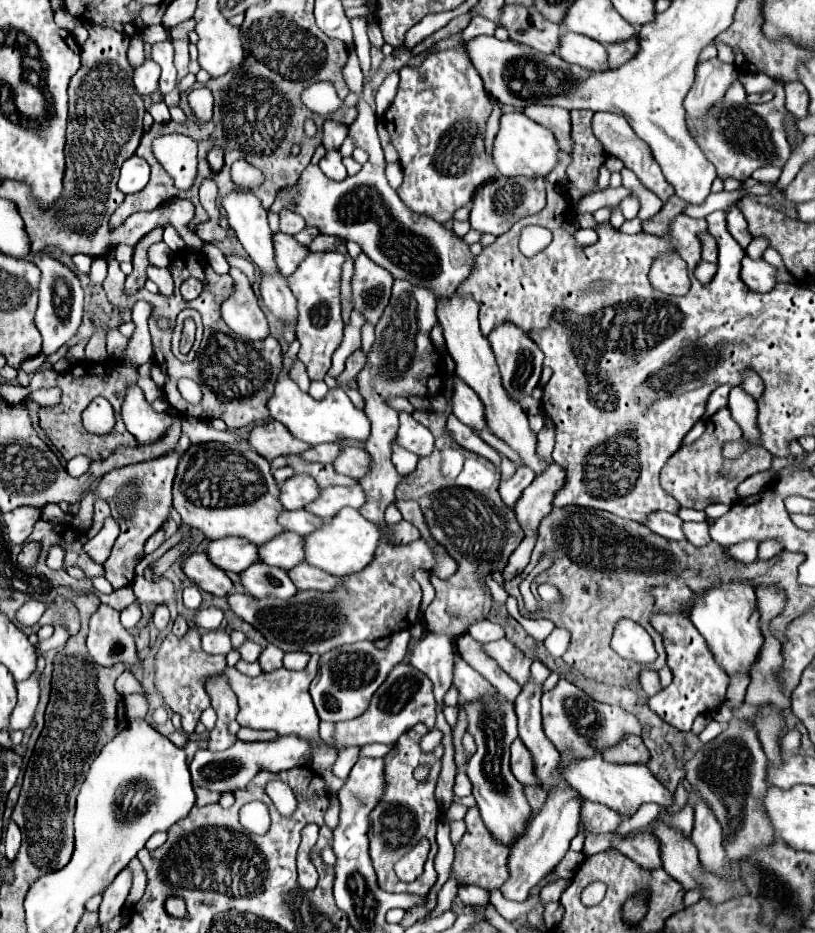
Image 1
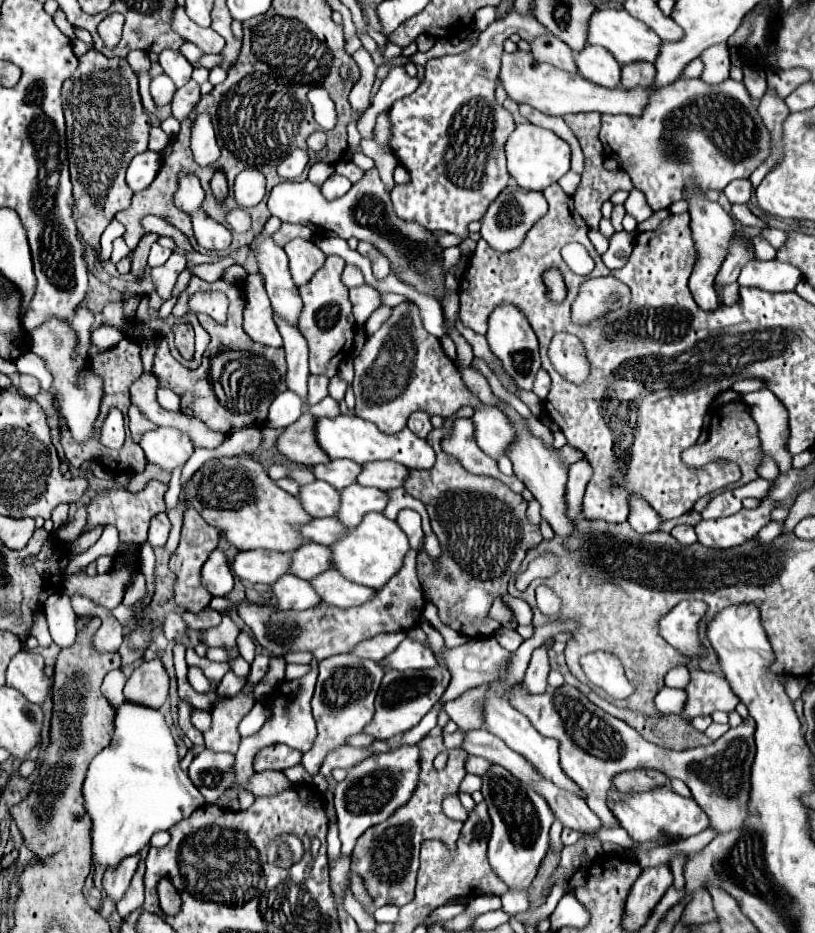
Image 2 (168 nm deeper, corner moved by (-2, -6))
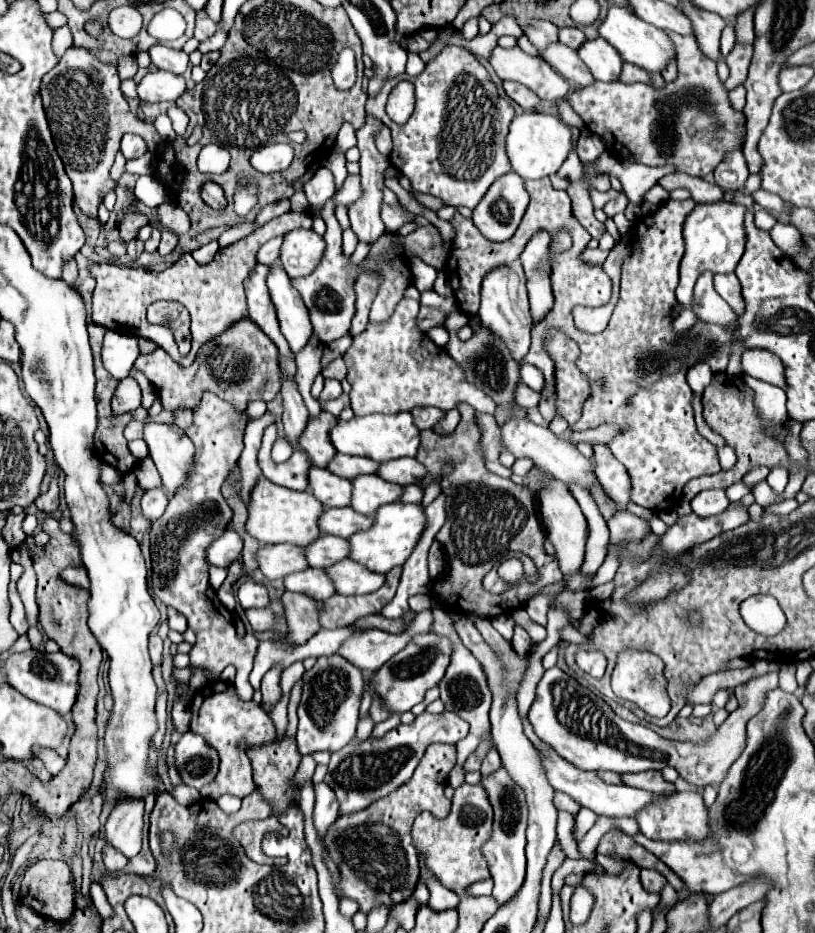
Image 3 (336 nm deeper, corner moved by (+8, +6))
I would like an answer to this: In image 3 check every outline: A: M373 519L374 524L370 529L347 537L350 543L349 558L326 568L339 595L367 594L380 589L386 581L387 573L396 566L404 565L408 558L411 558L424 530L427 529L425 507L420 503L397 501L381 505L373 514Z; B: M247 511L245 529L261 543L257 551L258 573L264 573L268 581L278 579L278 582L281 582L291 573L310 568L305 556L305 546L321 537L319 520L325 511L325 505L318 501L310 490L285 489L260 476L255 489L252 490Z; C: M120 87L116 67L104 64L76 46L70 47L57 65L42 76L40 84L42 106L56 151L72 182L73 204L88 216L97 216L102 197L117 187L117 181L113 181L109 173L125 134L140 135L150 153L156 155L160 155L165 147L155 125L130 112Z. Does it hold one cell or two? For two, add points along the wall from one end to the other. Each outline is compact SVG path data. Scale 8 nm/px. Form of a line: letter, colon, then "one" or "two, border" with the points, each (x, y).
A: two, border (348, 558), (363, 564), (372, 571), (386, 574)
B: two, border (261, 545), (291, 542), (304, 546)
C: one

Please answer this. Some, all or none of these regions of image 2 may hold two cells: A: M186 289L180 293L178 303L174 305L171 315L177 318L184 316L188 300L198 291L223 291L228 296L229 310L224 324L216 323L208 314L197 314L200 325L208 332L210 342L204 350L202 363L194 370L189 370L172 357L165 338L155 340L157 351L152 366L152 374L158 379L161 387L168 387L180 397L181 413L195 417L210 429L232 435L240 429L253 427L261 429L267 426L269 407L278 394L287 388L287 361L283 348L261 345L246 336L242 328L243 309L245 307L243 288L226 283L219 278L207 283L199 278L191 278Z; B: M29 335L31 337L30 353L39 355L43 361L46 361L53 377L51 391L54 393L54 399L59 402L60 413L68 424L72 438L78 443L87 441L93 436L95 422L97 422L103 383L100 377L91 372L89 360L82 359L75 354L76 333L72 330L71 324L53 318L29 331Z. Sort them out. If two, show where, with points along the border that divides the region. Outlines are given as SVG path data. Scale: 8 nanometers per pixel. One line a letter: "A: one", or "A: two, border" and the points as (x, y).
A: one
B: one

